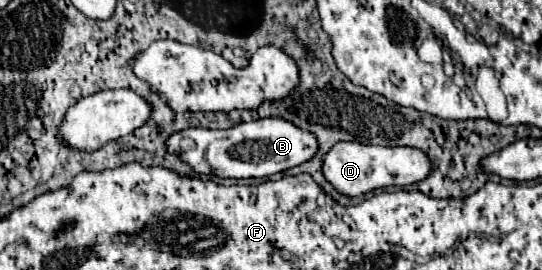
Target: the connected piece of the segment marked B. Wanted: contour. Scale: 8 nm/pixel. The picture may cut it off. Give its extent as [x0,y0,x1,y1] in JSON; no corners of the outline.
[168,118,318,178]

